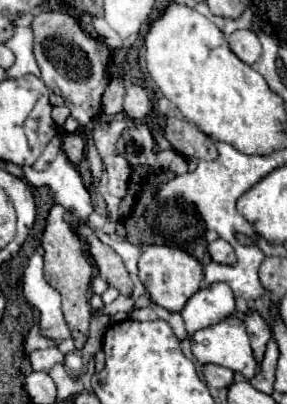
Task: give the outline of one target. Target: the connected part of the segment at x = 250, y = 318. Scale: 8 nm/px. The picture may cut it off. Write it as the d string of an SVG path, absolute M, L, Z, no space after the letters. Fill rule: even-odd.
M248 309L244 315L244 325L248 329L250 335L250 345L254 349L254 357L258 361L262 361L262 355L266 351L266 343L270 339L270 327L266 323L266 319L256 311L256 309Z

